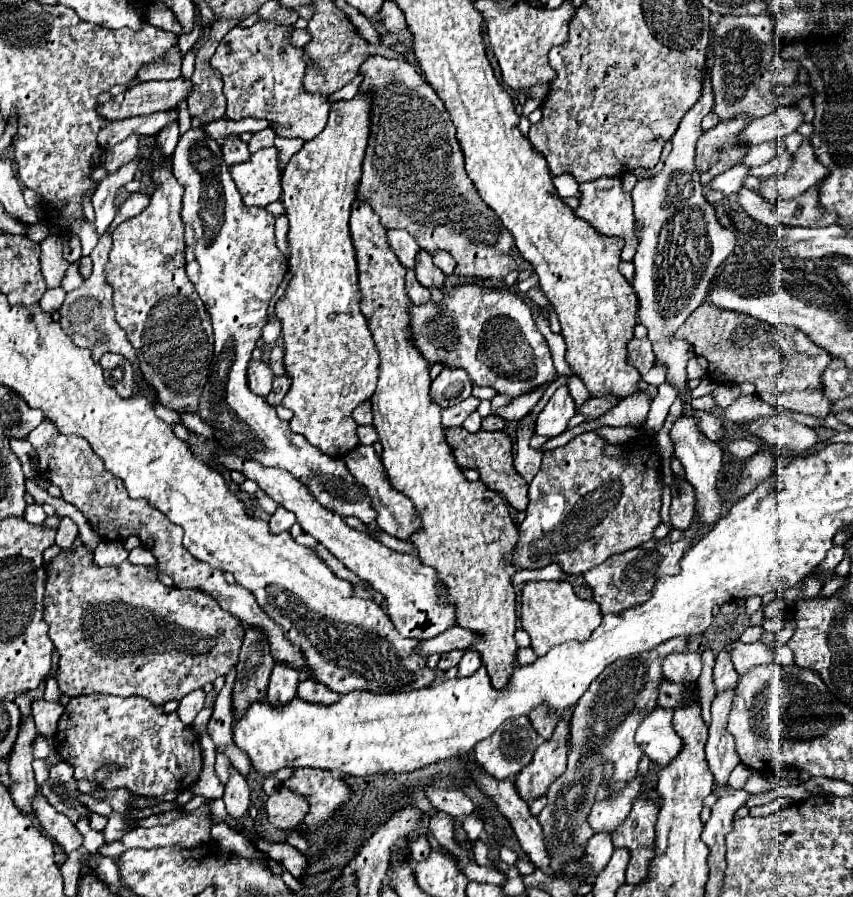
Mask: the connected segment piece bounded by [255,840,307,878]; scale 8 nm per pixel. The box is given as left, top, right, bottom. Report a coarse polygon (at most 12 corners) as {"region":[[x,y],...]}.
{"region":[[289,844],[255,846],[275,862],[281,862],[295,878],[307,866],[305,856]]}

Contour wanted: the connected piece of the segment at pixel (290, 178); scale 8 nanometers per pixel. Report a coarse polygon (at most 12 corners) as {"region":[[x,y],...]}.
{"region":[[373,92],[285,166],[291,430],[329,456],[379,356],[349,212]]}

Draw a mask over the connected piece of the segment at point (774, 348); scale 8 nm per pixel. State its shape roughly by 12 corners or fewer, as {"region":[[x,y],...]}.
{"region":[[703,302],[675,336],[717,384],[771,406],[831,410],[831,356],[793,326]]}

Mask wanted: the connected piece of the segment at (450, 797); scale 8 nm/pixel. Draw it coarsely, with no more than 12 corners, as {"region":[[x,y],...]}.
{"region":[[427,790],[449,816],[469,816],[473,802],[461,790]]}

